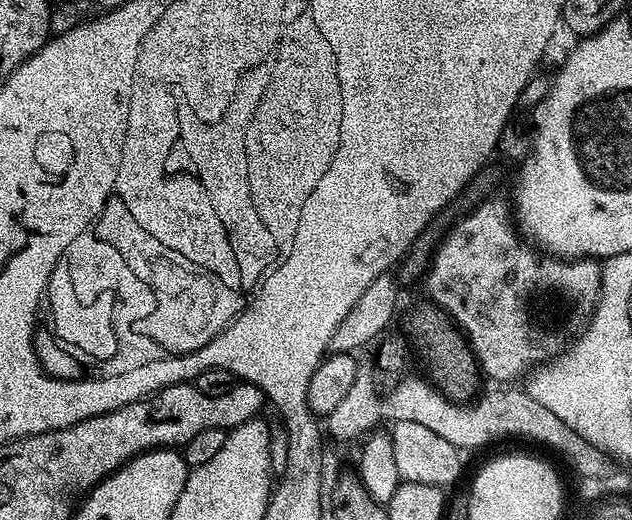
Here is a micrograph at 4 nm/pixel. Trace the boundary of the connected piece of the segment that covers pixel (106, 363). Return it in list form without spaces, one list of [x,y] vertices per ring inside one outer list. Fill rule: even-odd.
[[[107,205],[101,211],[94,210],[90,219],[85,219],[84,225],[75,232],[75,238],[67,241],[68,246],[59,249],[59,257],[53,258],[50,272],[45,274],[43,287],[37,290],[37,299],[35,300],[35,313],[32,314],[34,319],[34,331],[30,338],[30,353],[35,356],[35,366],[37,367],[37,375],[47,377],[53,383],[63,386],[71,385],[91,385],[94,381],[112,380],[114,377],[126,376],[127,373],[134,372],[135,369],[146,368],[147,365],[155,364],[156,361],[174,360],[175,357],[187,357],[191,353],[197,352],[194,349],[170,349],[167,347],[163,337],[159,337],[156,333],[147,328],[149,321],[148,314],[133,314],[135,317],[136,329],[131,329],[131,325],[127,325],[127,333],[123,333],[123,337],[119,337],[119,345],[115,345],[115,353],[107,353],[107,357],[95,357],[95,353],[87,353],[87,349],[83,349],[83,345],[71,345],[71,341],[67,341],[67,337],[63,337],[63,333],[59,333],[59,329],[55,329],[55,313],[59,313],[59,309],[51,309],[51,281],[55,281],[55,269],[59,269],[59,265],[63,265],[63,257],[67,256],[71,244],[78,244],[79,236],[82,232],[90,232],[95,229],[95,225],[99,225],[99,221],[104,221],[107,217]],[[47,337],[61,353],[65,353],[65,357],[69,357],[73,361],[75,367],[75,375],[55,375],[53,371],[47,369],[43,357],[41,357],[41,349],[39,349],[39,339]]]

